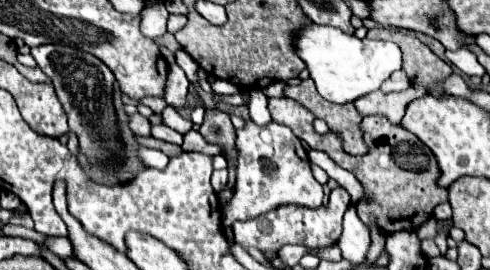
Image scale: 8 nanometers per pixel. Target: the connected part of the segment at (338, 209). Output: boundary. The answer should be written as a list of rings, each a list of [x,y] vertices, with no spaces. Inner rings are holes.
[[[336,188],[330,193],[330,200],[322,208],[302,208],[296,204],[278,206],[262,216],[256,216],[250,222],[236,222],[234,224],[234,240],[240,246],[256,246],[258,250],[280,250],[286,244],[300,244],[310,250],[326,248],[338,242],[342,234],[342,216],[350,206],[350,196],[344,188]]]

